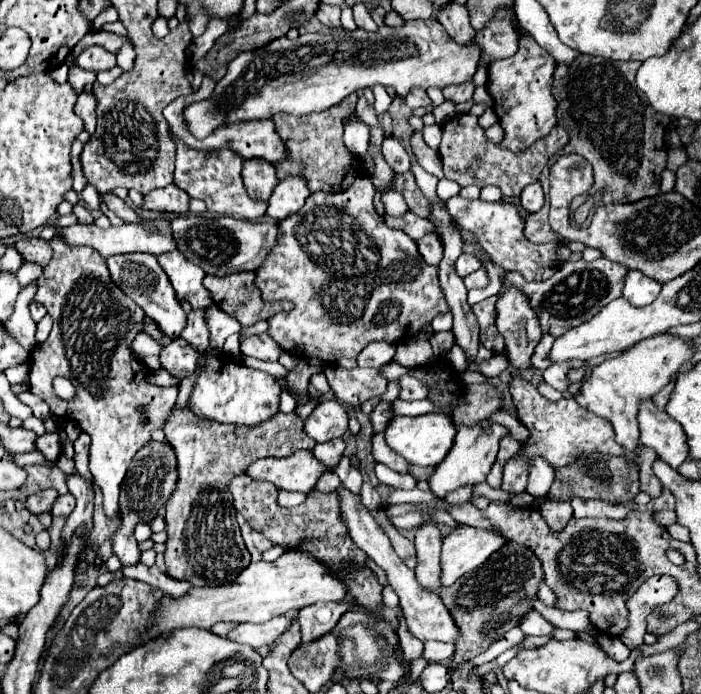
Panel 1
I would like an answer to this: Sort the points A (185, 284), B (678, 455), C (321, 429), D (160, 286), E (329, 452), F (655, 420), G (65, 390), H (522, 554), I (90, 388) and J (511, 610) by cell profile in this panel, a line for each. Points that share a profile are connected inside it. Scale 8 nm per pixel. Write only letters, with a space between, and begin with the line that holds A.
A
B F
C
D
E
G
H J
I

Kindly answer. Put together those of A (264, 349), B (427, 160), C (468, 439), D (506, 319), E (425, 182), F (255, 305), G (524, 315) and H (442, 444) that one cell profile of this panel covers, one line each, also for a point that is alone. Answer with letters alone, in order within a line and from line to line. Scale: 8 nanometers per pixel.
A
B
C
D G
E
F
H

